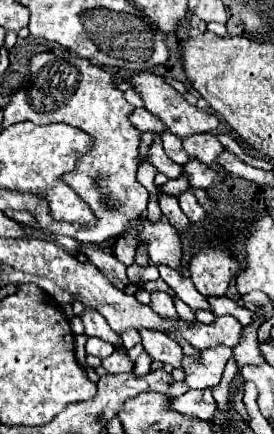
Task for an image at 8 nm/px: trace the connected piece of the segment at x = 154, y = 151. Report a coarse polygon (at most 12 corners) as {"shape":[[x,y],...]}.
{"shape":[[161,139],[149,147],[149,161],[167,179],[183,175],[183,167],[175,165],[163,151]]}

